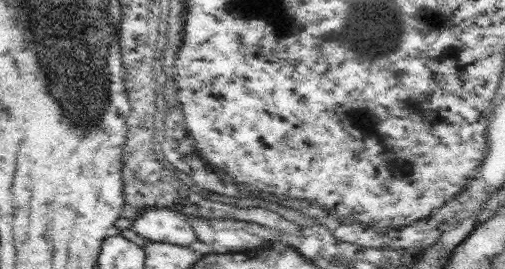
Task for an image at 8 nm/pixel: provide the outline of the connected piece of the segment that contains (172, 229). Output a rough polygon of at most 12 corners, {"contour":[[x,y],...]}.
{"contour":[[151,207],[131,227],[145,239],[189,246],[197,241],[185,213]]}

